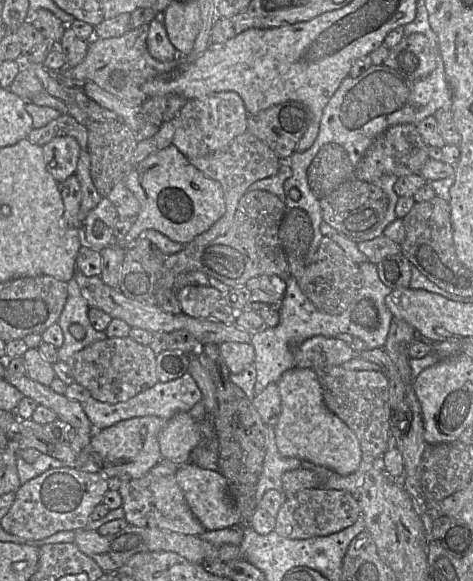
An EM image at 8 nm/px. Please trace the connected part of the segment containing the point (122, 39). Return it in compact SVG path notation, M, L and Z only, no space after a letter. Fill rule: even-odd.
M143 24L119 37L107 39L94 37L88 42L87 55L80 64L74 67L66 66L62 71L54 73L60 73L60 75L66 75L79 80L90 80L100 88L127 101L129 104L142 104L148 97L142 92L141 86L147 80L169 73L178 66L178 59L176 61L159 61L150 55L146 43L148 33L149 25Z

